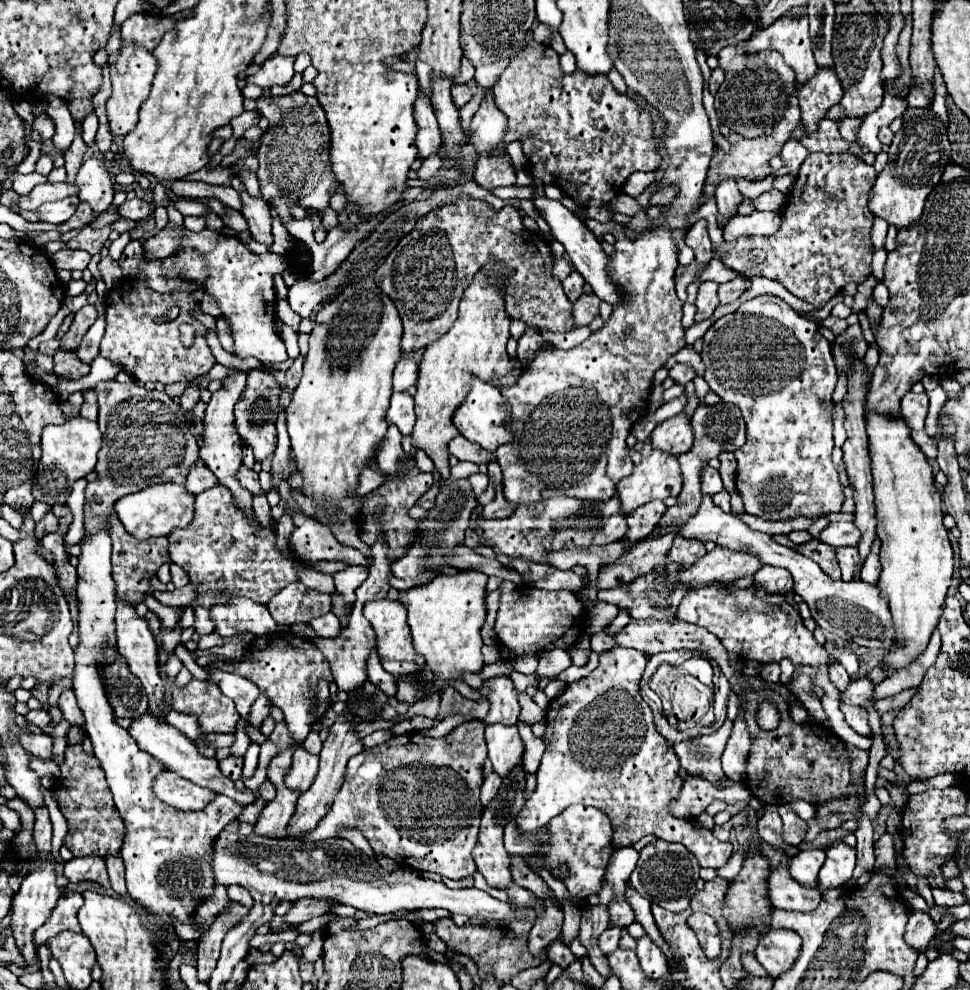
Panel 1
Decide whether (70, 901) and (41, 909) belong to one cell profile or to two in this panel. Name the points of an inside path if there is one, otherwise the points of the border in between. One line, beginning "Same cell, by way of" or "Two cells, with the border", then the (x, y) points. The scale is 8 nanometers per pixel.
Two cells, with the border (38, 947), (35, 939), (36, 931), (50, 920), (51, 914), (59, 898), (62, 896), (62, 889)

